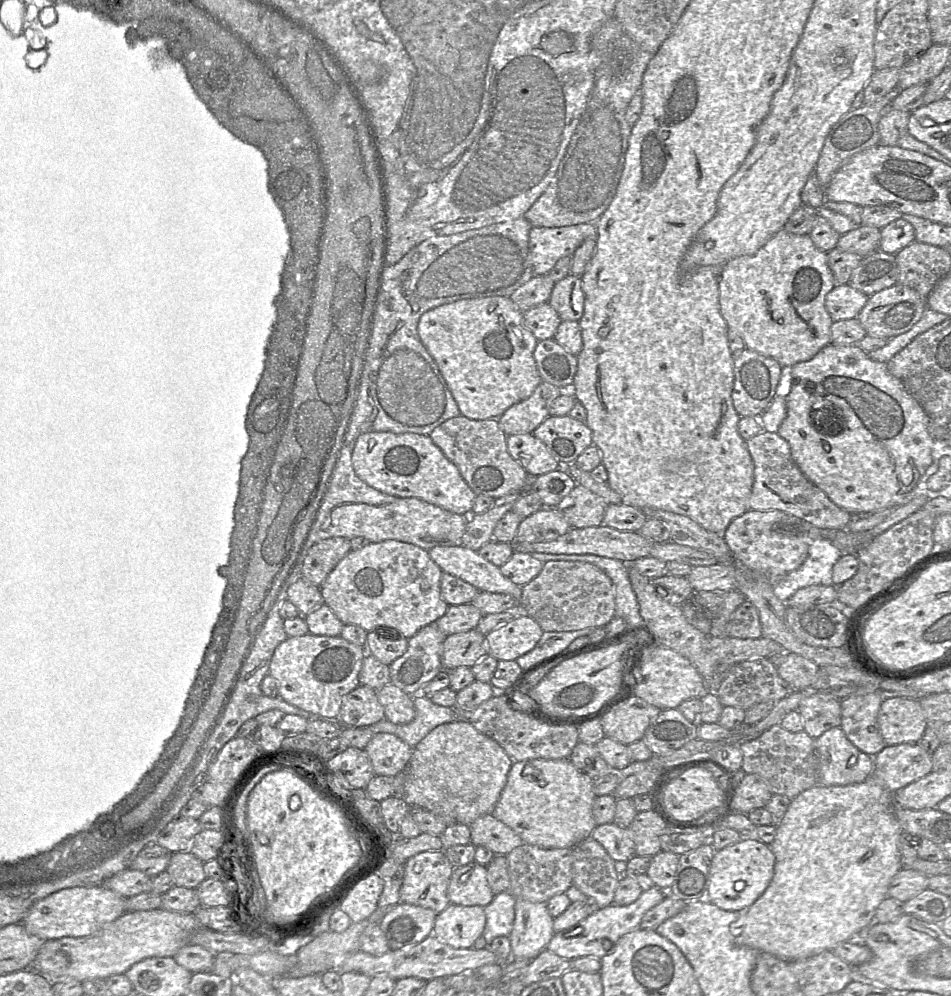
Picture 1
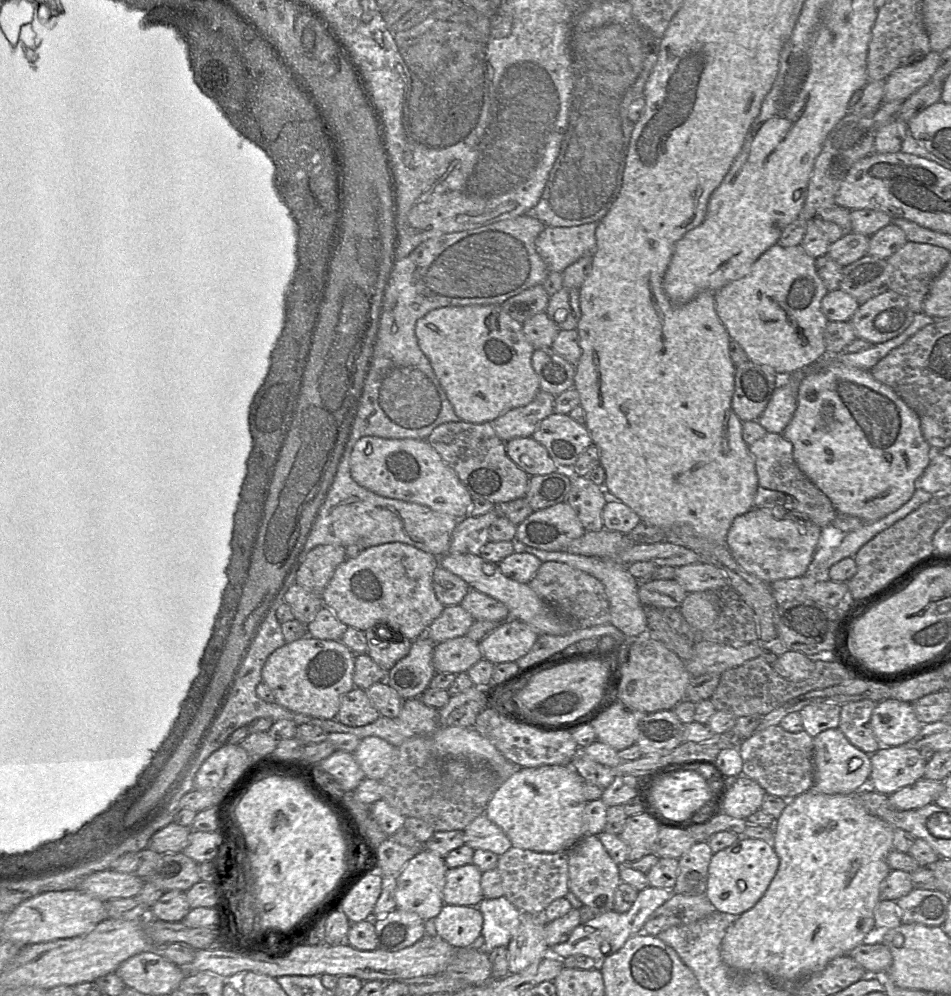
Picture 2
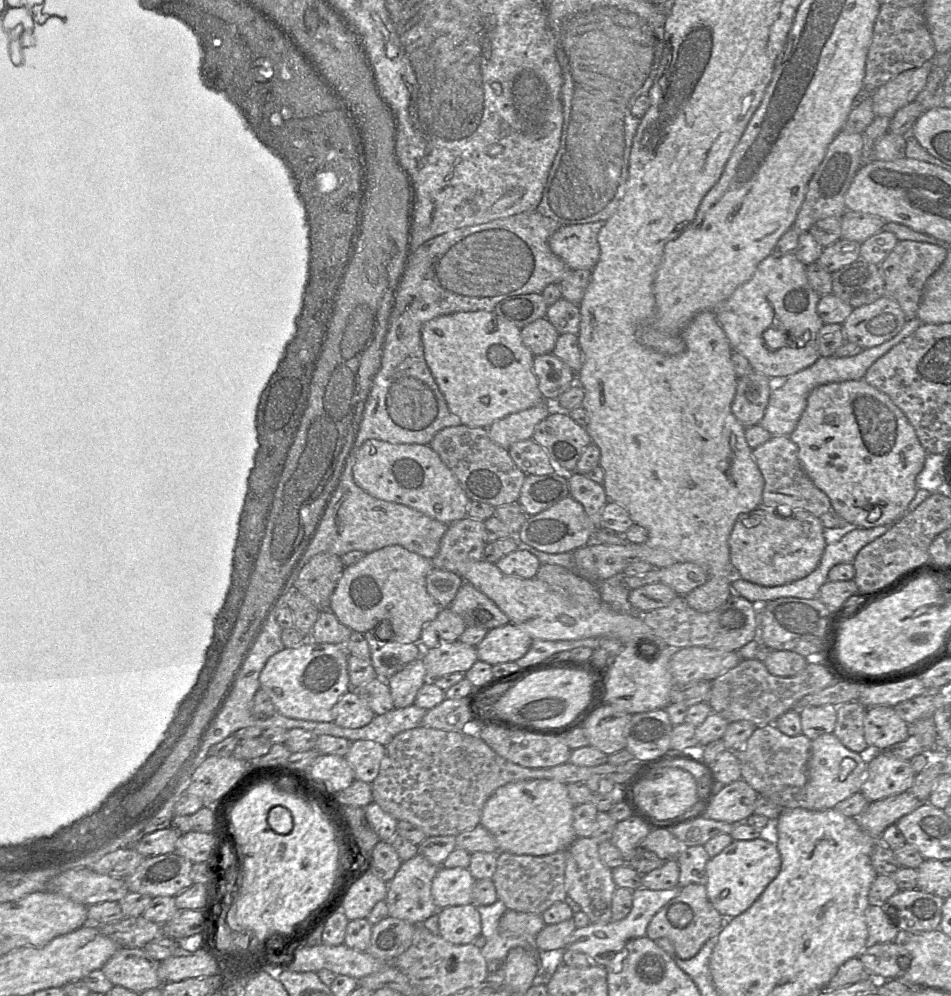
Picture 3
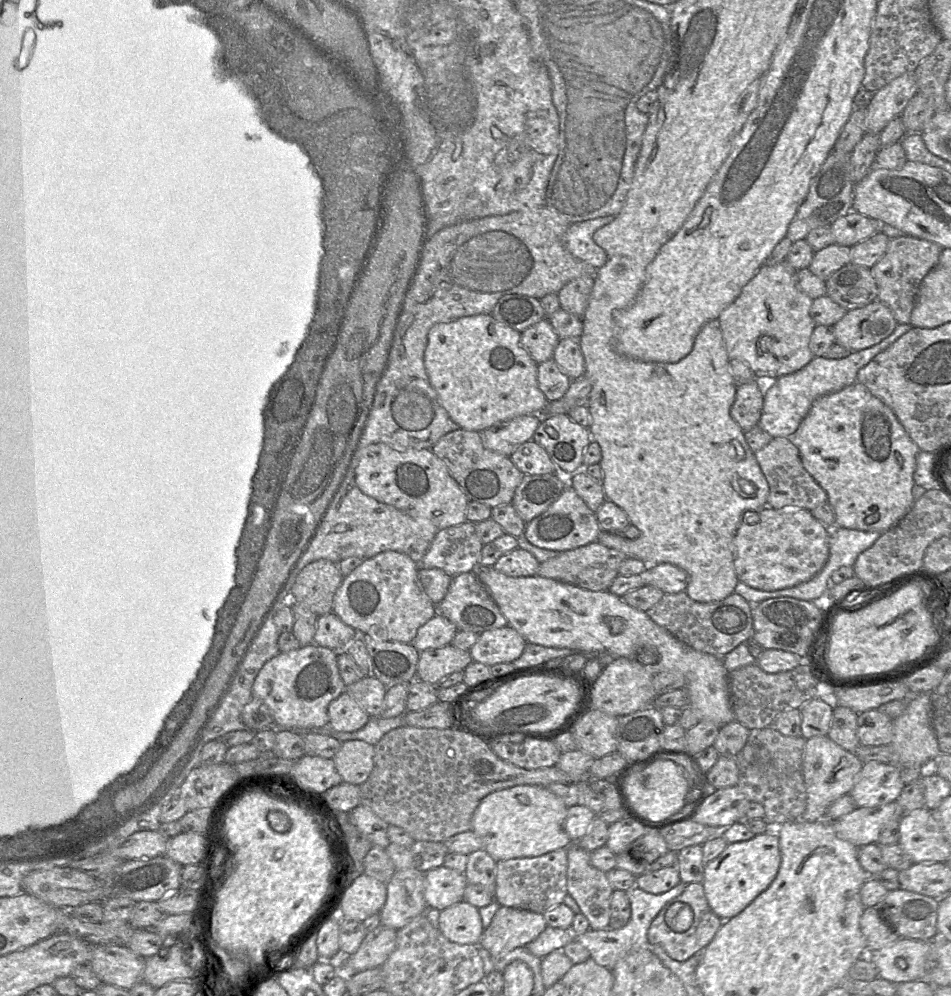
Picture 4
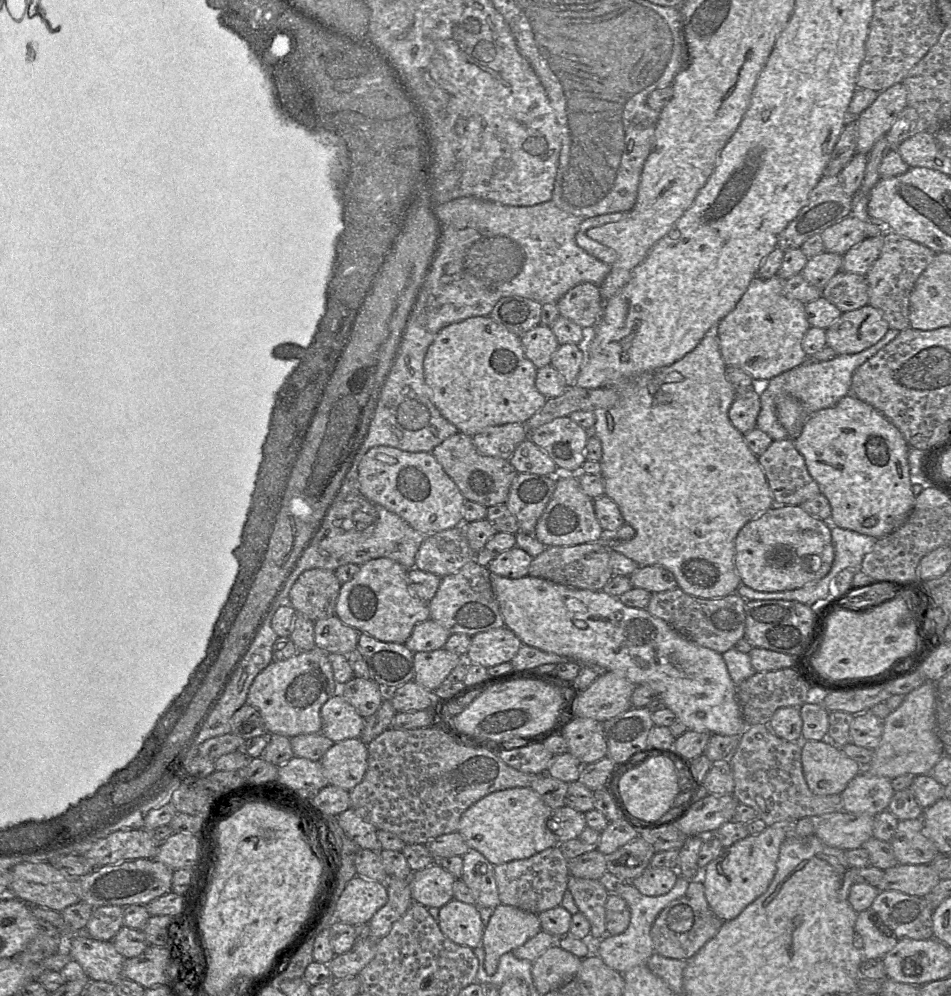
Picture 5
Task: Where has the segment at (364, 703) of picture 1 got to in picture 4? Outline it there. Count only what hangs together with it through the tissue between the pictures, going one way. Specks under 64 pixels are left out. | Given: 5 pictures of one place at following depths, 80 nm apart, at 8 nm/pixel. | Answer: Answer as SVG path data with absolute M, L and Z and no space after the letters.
M345 690L327 708L329 727L339 732L354 732L369 721L370 716Z

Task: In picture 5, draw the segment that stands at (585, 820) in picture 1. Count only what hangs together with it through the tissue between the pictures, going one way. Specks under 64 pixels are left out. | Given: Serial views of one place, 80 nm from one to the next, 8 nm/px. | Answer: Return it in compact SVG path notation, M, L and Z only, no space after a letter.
M516 787L490 793L471 805L461 816L457 832L470 849L479 851L494 866L523 860L558 846L557 836L547 827L553 813L531 787Z

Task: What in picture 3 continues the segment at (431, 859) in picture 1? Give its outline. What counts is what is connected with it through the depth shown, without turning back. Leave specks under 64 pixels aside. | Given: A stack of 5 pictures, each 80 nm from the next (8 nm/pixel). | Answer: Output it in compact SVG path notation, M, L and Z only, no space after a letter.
M420 854L402 862L392 880L387 883L385 900L388 915L405 920L413 925L419 925L433 914L438 913L439 908L434 903L431 893L432 881L438 869L438 866L430 863Z

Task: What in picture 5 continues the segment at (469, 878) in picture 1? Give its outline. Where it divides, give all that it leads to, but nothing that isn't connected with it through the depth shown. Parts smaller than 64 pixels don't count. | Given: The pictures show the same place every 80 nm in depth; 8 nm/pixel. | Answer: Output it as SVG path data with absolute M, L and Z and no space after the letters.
M439 863L412 872L409 887L413 902L425 907L441 908L453 900L453 885L457 879Z

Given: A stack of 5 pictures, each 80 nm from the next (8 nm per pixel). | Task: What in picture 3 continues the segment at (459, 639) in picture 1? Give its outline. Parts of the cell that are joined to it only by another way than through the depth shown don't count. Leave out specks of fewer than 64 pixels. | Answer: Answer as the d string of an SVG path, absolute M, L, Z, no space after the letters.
M460 640L442 643L431 649L424 649L422 660L427 680L455 673L466 673L478 660L476 647Z

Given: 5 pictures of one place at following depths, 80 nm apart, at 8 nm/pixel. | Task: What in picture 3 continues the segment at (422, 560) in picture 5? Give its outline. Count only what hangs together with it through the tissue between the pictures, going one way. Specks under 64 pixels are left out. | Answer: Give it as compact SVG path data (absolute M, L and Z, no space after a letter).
M466 516L448 524L432 564L463 575L473 563L482 560L487 543L484 521Z

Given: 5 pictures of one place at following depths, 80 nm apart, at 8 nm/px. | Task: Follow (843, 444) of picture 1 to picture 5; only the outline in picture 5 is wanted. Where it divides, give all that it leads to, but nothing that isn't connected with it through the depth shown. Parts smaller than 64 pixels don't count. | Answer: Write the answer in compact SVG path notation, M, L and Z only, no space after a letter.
M849 393L833 407L809 415L793 441L830 503L830 524L881 538L907 520L915 503L908 464L910 447L899 430L874 407Z

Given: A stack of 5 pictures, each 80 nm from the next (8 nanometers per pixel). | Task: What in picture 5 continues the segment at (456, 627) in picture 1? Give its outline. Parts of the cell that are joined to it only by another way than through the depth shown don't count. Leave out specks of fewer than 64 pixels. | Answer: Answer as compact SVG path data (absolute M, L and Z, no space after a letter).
M432 619L417 624L404 643L409 650L428 652L444 648L451 633Z

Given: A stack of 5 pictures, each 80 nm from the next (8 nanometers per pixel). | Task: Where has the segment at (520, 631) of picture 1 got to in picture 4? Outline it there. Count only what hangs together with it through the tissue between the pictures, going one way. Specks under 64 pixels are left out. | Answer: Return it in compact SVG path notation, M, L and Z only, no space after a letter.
M506 625L482 632L469 652L473 661L493 666L512 663L522 655L526 644L527 641L517 630Z

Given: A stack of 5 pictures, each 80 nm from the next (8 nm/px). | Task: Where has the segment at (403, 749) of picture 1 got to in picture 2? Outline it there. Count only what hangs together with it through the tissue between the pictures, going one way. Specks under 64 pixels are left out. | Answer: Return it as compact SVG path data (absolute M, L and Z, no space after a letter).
M370 736L360 740L353 755L365 778L380 781L396 757L396 748L382 738Z

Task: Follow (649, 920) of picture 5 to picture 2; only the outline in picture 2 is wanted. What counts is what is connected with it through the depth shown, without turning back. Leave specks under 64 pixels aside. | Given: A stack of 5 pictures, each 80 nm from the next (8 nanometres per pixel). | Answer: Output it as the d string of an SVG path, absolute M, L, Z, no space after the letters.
M648 886L638 892L638 896L626 913L618 913L614 910L598 915L585 924L577 926L570 934L568 940L550 948L550 954L565 959L569 956L582 955L590 957L597 964L620 950L626 941L634 935L643 933L643 926L648 917L675 893L672 888L656 888Z

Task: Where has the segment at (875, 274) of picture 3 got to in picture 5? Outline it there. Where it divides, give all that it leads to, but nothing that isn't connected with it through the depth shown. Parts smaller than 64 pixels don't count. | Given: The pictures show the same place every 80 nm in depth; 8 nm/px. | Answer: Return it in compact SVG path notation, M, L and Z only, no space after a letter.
M840 270L825 285L822 297L842 313L861 308L869 303L865 276Z

